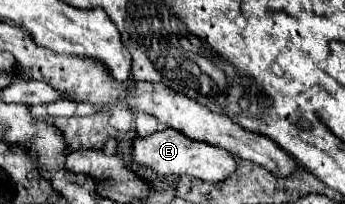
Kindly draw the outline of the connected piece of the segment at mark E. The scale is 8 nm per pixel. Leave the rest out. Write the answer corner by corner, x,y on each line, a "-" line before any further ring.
172,127
156,131
150,137
136,137
134,139
134,161
140,165
152,167
160,175
180,175
180,177
188,175
188,177
198,177
208,183
224,181
236,171
236,159
230,153
226,153
220,147
212,147
204,141
194,141

